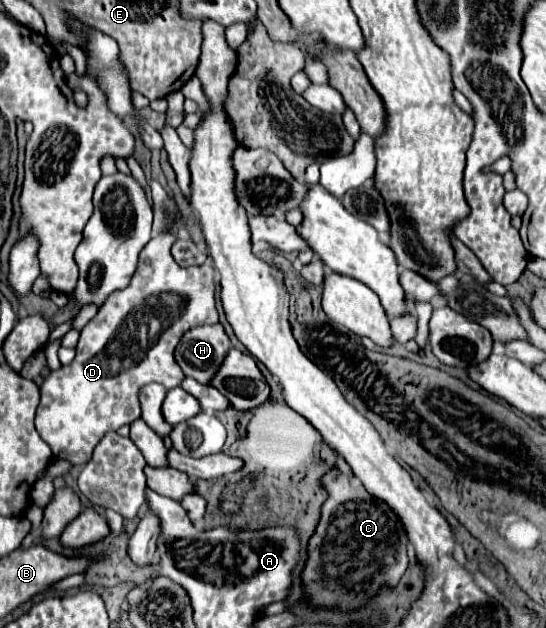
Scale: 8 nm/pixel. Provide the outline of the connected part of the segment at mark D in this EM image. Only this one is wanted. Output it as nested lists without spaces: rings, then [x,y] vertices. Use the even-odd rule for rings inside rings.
[[[167,230],[151,238],[139,258],[139,268],[125,290],[107,298],[97,316],[81,330],[75,360],[49,374],[41,386],[41,404],[35,428],[49,444],[53,458],[85,464],[93,448],[107,432],[139,418],[137,392],[141,386],[159,382],[177,388],[185,378],[173,358],[173,350],[185,330],[217,324],[215,270],[211,264],[181,268],[171,256],[175,236]]]

